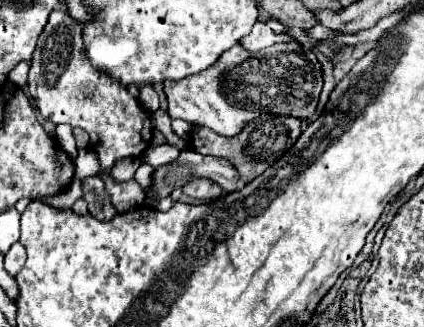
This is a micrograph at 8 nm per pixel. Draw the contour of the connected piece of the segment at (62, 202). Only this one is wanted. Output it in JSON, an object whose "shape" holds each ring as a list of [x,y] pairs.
{"shape":[[[75,178],[75,180],[71,182],[71,190],[52,197],[41,197],[39,200],[56,208],[72,208],[73,202],[75,202],[77,198],[81,198],[81,196],[83,196],[83,192],[81,192],[81,180]]]}

